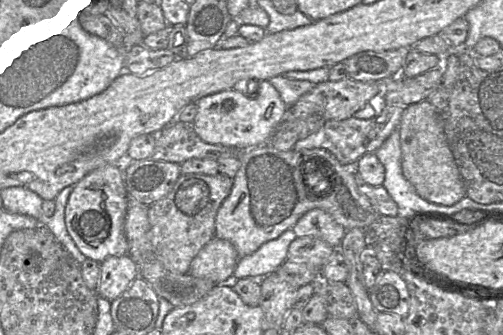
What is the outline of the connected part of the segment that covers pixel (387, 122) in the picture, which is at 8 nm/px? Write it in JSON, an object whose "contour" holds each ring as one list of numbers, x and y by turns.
{"contour":[[386,105,378,116,370,119,357,119,352,116,344,120,326,120,317,132,297,141,293,149,324,148,333,154,341,164,352,164,365,153,374,153,394,129,398,128,404,108]]}

